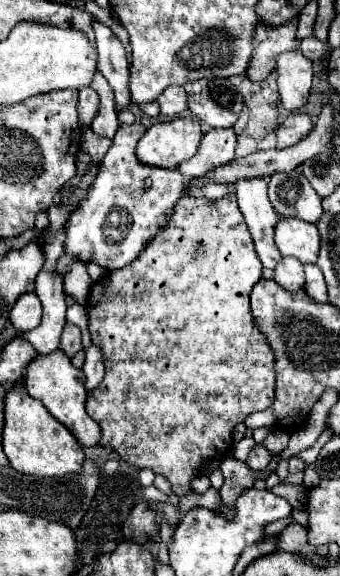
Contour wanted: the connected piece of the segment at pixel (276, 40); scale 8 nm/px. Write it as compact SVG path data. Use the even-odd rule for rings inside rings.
M291 20L277 28L267 28L259 24L255 28L257 42L255 42L255 54L251 56L251 66L247 68L247 78L253 82L259 82L267 78L275 68L275 56L285 50L299 48L299 40L295 36L295 24L297 20Z

